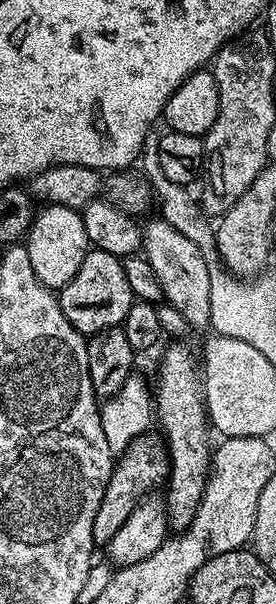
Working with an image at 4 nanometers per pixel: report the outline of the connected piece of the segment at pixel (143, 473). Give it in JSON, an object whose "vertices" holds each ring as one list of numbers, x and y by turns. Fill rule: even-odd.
{"vertices":[[143,434,118,455,115,470,111,473,105,496,101,500,101,508,97,508,97,517,93,520,93,540,96,547,106,547,117,528,121,528,125,520,129,520,133,508,154,491,151,490,154,486,162,487,169,477,169,459,164,439,159,436,154,438,152,434]]}

